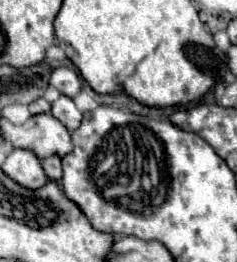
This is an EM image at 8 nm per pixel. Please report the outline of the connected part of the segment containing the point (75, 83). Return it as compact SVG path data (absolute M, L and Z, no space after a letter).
M55 68L53 74L51 74L51 82L49 82L53 88L57 88L61 94L69 96L69 98L75 98L81 90L81 80L77 76L77 72L69 70L69 68Z

